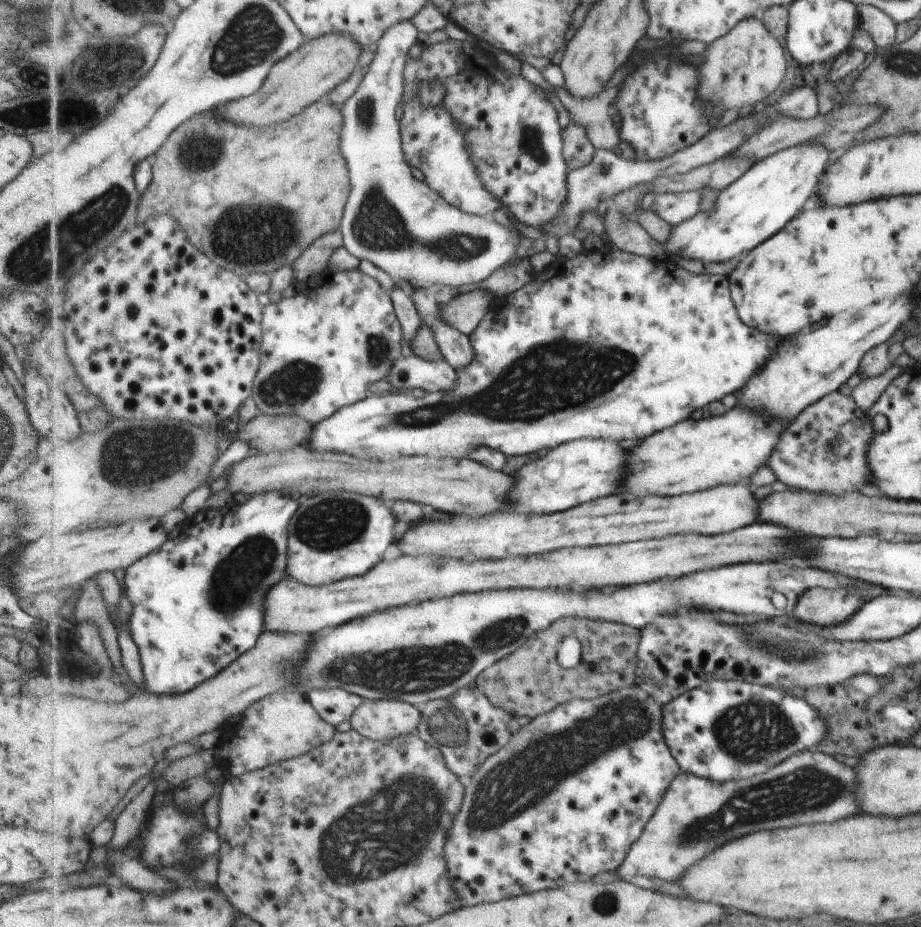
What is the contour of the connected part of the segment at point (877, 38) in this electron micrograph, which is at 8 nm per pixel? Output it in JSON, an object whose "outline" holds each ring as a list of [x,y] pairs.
{"outline":[[[856,5],[859,28],[867,31],[874,46],[893,46],[896,24],[883,11],[871,5]]]}

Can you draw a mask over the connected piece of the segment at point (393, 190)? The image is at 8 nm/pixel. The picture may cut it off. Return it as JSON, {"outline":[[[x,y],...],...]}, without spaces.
{"outline":[[[412,19],[395,23],[381,37],[377,44],[373,61],[369,64],[368,73],[359,85],[357,92],[343,103],[344,126],[340,145],[342,155],[350,170],[352,191],[344,212],[340,230],[344,234],[344,247],[358,260],[372,262],[387,273],[393,281],[405,280],[415,287],[445,285],[448,287],[467,286],[476,288],[487,280],[497,268],[509,264],[516,257],[517,245],[524,237],[509,232],[491,217],[482,217],[463,212],[445,200],[427,182],[413,176],[411,164],[404,151],[400,129],[401,102],[404,98],[404,70],[408,63],[409,50],[417,40],[419,29]]]}

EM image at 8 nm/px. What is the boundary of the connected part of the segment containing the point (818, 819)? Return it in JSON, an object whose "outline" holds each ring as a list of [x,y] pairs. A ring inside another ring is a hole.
{"outline":[[[819,748],[796,752],[759,775],[733,782],[716,783],[681,772],[664,794],[644,834],[612,873],[619,881],[646,876],[678,884],[695,862],[707,856],[715,846],[727,842],[727,838],[732,841],[747,832],[830,823],[855,814],[857,808],[860,811],[856,802],[856,778],[851,766],[843,766]]]}

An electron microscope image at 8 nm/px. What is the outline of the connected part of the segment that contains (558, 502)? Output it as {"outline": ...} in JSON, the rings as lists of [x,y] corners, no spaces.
{"outline":[[[577,439],[562,444],[540,459],[524,464],[525,468],[522,466],[515,472],[517,486],[513,492],[513,512],[519,512],[519,514],[557,514],[592,500],[621,494],[619,484],[621,484],[623,464],[625,464],[625,450],[617,442],[611,442],[611,440]]]}

